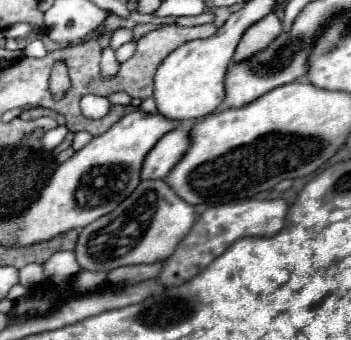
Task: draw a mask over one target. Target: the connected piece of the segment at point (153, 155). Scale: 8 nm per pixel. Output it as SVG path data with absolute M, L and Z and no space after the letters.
M174 129L164 135L144 157L140 179L164 179L188 149L188 131Z

